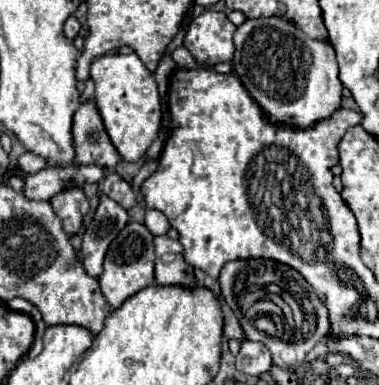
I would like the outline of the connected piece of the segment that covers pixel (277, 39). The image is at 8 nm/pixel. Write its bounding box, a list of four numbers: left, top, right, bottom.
[232,17,344,129]

